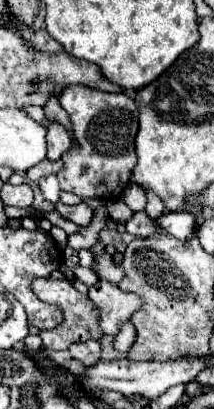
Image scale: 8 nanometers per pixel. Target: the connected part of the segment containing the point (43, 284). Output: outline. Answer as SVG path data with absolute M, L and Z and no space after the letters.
M37 279L33 281L33 291L35 295L41 299L41 301L47 301L47 303L53 303L53 305L59 305L63 309L63 315L65 315L65 323L61 323L61 327L55 327L51 331L41 331L39 337L45 345L45 349L55 349L55 351L63 351L67 349L71 343L77 343L77 341L87 341L87 339L101 339L103 331L99 327L99 309L93 305L93 301L89 299L89 295L83 295L79 293L71 283L69 279Z

